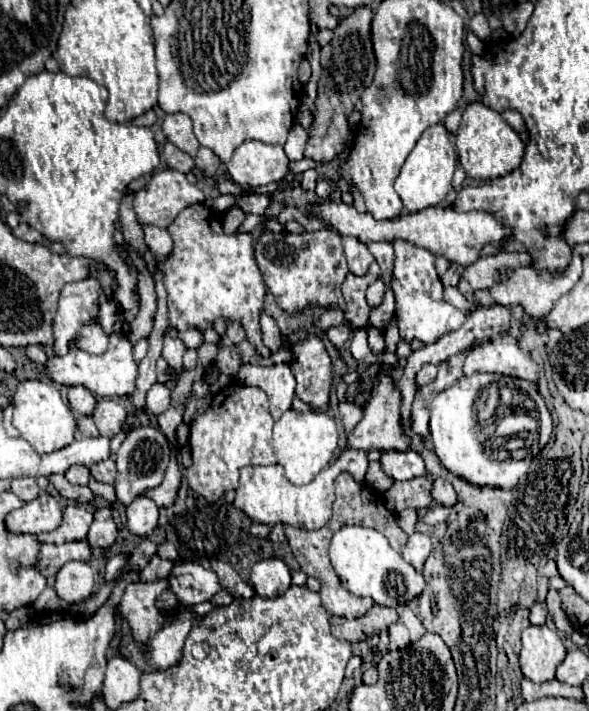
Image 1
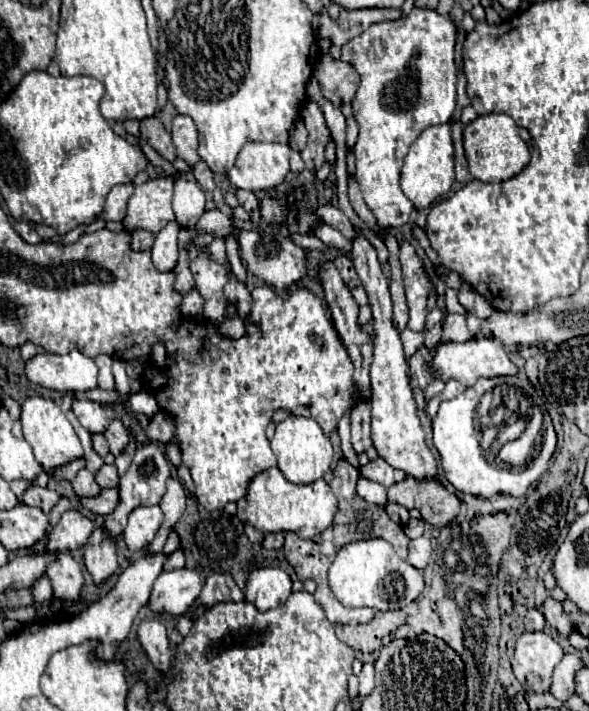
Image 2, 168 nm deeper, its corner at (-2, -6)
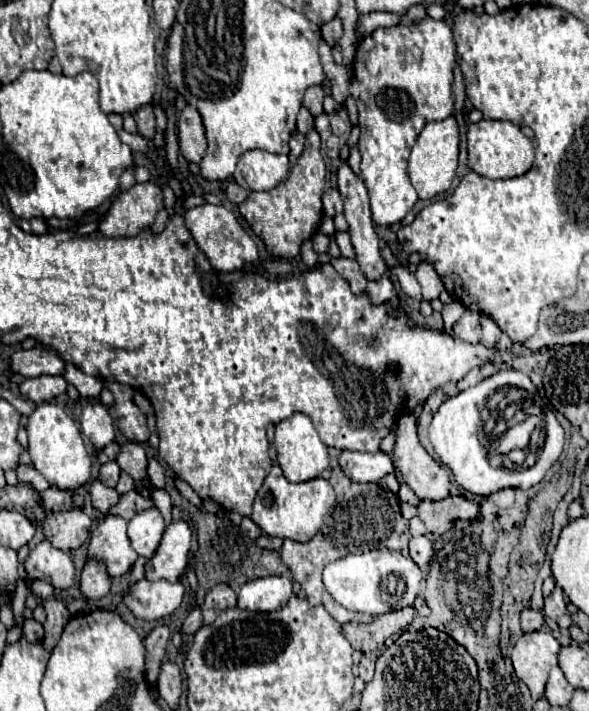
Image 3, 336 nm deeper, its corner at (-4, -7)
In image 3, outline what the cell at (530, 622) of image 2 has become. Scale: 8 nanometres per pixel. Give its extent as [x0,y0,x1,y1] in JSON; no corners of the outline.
[520,609,544,631]

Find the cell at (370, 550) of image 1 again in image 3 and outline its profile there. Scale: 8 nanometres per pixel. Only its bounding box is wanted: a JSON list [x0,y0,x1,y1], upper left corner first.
[324,549,422,615]

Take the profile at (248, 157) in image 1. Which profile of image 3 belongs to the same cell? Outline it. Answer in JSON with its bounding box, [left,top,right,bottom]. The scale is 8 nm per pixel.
[234,151,290,191]

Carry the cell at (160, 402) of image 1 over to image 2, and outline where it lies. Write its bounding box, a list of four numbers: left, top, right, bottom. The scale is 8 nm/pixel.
[124,390,160,418]

